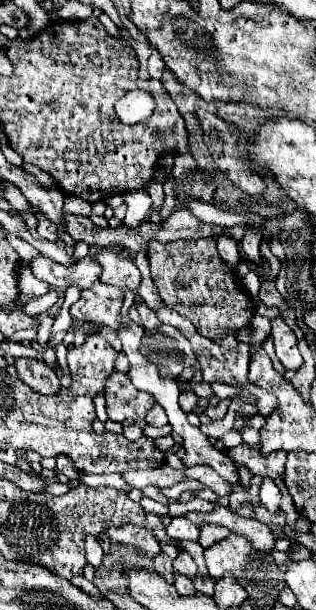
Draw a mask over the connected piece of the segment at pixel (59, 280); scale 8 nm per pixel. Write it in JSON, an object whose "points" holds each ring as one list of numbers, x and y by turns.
{"points":[[39,254,29,262,29,268,35,278,61,290,65,290,67,286,79,286,81,290,85,290,93,286,101,274,101,270,97,272,97,264,89,256,75,266,61,266,55,260]]}

